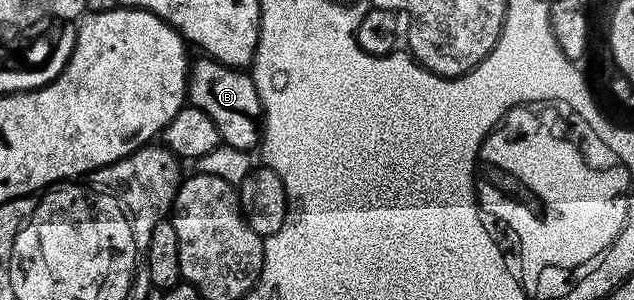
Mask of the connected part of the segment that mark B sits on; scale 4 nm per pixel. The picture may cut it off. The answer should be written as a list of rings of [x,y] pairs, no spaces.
[[[207,56],[201,57],[201,59],[201,62],[193,61],[190,66],[186,91],[187,101],[191,105],[202,108],[202,112],[206,112],[206,116],[210,116],[210,120],[214,120],[214,124],[218,124],[218,132],[223,145],[233,146],[247,152],[254,151],[255,146],[257,149],[261,145],[264,133],[264,105],[258,96],[258,88],[254,84],[251,73],[234,66],[227,66]]]

